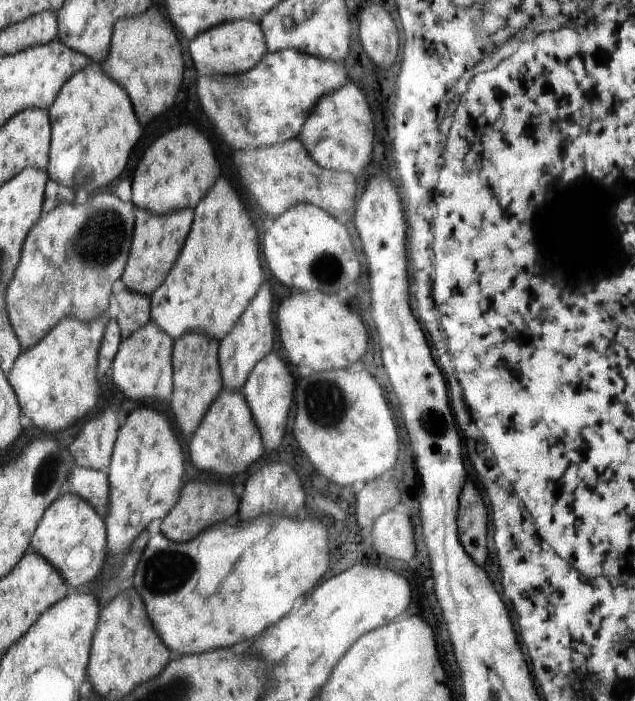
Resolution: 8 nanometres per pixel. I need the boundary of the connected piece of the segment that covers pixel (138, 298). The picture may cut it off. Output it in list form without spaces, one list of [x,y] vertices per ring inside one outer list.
[[[125,288],[116,295],[116,300],[119,302],[120,311],[115,319],[122,339],[127,339],[151,321],[151,297]]]

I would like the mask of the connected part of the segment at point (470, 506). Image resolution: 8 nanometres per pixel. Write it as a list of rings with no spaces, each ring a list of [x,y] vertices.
[[[466,480],[460,494],[460,508],[457,514],[459,539],[464,550],[480,566],[486,562],[486,532],[488,532],[488,510],[484,498],[472,480]]]

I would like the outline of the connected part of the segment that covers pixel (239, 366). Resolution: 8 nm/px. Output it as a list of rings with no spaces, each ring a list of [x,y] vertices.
[[[262,284],[262,288],[250,301],[248,308],[245,308],[232,330],[219,342],[218,356],[223,388],[236,391],[242,390],[255,364],[272,352],[274,342],[272,292],[270,292],[268,284]]]

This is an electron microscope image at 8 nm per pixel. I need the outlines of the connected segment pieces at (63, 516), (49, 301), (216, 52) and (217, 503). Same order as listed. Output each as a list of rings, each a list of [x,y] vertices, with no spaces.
[[[64,490],[64,496],[52,505],[52,512],[44,516],[44,524],[31,540],[30,550],[43,556],[62,574],[68,588],[85,588],[103,573],[107,558],[106,525],[103,518],[82,497]]]
[[[114,193],[90,194],[85,204],[60,203],[54,211],[42,214],[28,231],[19,266],[6,292],[8,316],[24,351],[35,347],[61,320],[76,318],[91,323],[106,314],[112,284],[121,278],[129,257],[135,212],[133,203],[122,202]]]
[[[245,20],[230,21],[209,28],[190,41],[190,54],[201,76],[235,75],[248,72],[264,58],[268,52],[263,30],[259,23]]]
[[[192,480],[186,485],[182,485],[180,496],[174,508],[162,519],[161,532],[165,537],[177,543],[187,543],[191,541],[199,532],[215,525],[216,523],[232,520],[239,511],[239,499],[234,496],[232,488],[226,482],[198,482]]]

